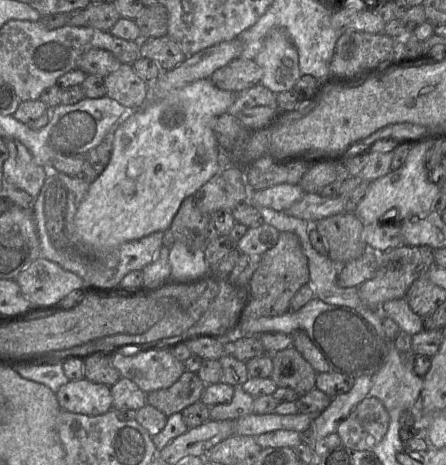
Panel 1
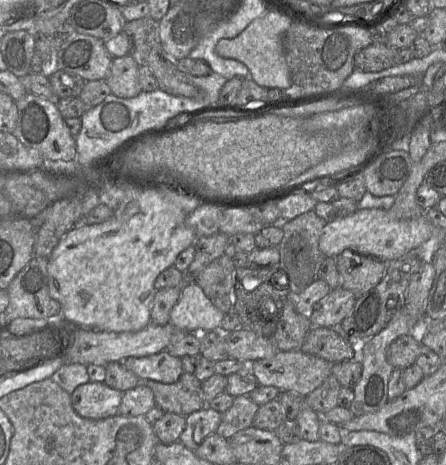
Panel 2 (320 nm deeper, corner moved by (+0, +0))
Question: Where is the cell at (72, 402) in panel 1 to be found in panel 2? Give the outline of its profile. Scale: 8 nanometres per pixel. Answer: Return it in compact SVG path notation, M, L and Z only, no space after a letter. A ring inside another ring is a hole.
M88 382L79 385L71 396L71 403L81 417L100 420L119 414L123 392L104 382Z

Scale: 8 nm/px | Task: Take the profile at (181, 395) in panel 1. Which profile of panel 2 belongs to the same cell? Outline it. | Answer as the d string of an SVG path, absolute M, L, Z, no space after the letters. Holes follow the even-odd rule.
M183 373L177 382L164 384L154 380L143 380L153 394L156 406L165 413L184 417L204 407L202 382L194 374Z

